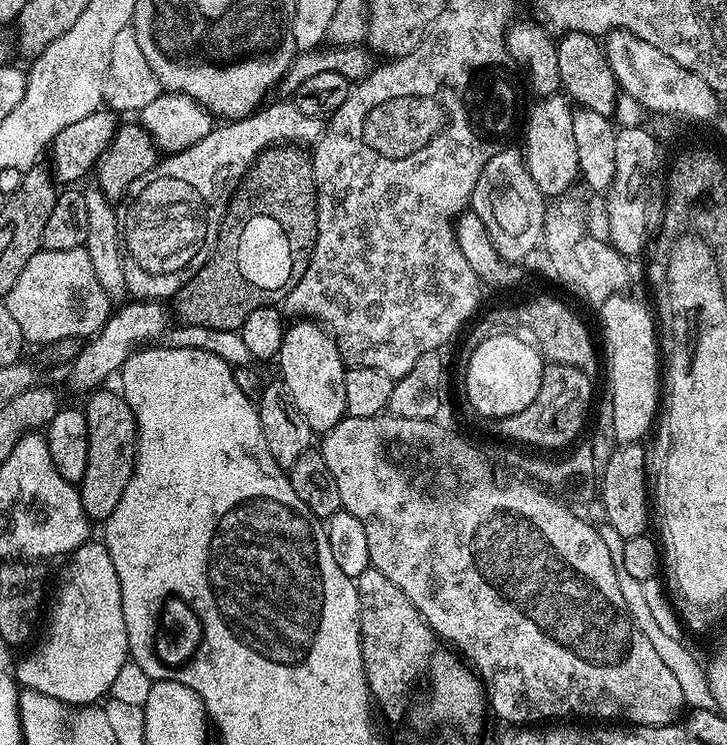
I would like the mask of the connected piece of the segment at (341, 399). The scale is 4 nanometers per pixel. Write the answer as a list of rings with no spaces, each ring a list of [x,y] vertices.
[[[304,318],[293,326],[285,327],[278,357],[279,379],[290,390],[294,406],[302,410],[313,433],[329,432],[346,415],[346,365],[338,354],[338,346],[321,325]]]

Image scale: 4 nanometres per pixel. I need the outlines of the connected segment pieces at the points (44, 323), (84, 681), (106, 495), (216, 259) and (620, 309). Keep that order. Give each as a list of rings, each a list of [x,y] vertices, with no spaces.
[[[83,247],[36,252],[34,258],[26,262],[22,274],[18,274],[18,282],[14,282],[14,290],[10,290],[6,303],[25,341],[29,345],[49,346],[68,338],[93,337],[102,330],[114,308],[106,290],[98,286],[98,278],[94,278],[90,267],[90,254],[86,254]]]
[[[102,542],[78,546],[70,553],[68,562],[60,576],[60,585],[56,588],[56,605],[52,608],[48,633],[29,656],[24,656],[21,660],[19,657],[15,661],[14,675],[21,689],[58,698],[69,706],[92,706],[108,696],[118,670],[122,670],[122,666],[130,660],[126,622],[122,618],[122,590],[118,574],[114,570],[114,558],[110,558],[108,547]]]
[[[93,391],[87,397],[88,405],[83,405],[82,408],[86,418],[86,430],[90,438],[90,454],[86,458],[86,474],[80,479],[78,487],[84,513],[92,522],[96,522],[96,520],[103,522],[110,514],[114,514],[114,506],[118,506],[118,498],[122,498],[122,490],[126,490],[132,477],[132,468],[136,465],[136,419],[134,414],[119,391],[106,391]]]
[[[300,146],[268,148],[261,156],[257,156],[233,191],[212,257],[202,270],[198,270],[198,274],[194,274],[194,278],[190,278],[190,282],[186,282],[186,286],[179,288],[176,295],[171,297],[170,308],[175,319],[181,325],[237,331],[254,310],[279,305],[290,294],[290,290],[298,286],[312,259],[317,230],[316,179],[311,155]]]
[[[617,294],[611,296],[605,304],[599,305],[598,312],[600,312],[600,328],[604,331],[604,348],[602,344],[602,352],[608,355],[608,384],[612,387],[612,432],[617,436],[617,441],[620,444],[635,444],[643,441],[644,435],[653,431],[654,425],[658,420],[658,405],[662,400],[662,360],[658,355],[658,324],[654,319],[653,313],[648,313],[648,308],[640,300],[635,300],[634,297],[628,296],[629,294]]]

